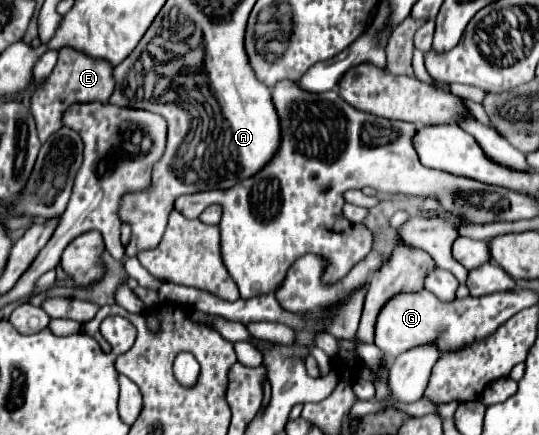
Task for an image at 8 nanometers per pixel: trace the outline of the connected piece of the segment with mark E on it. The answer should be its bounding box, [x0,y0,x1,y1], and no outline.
[32,48,114,142]

